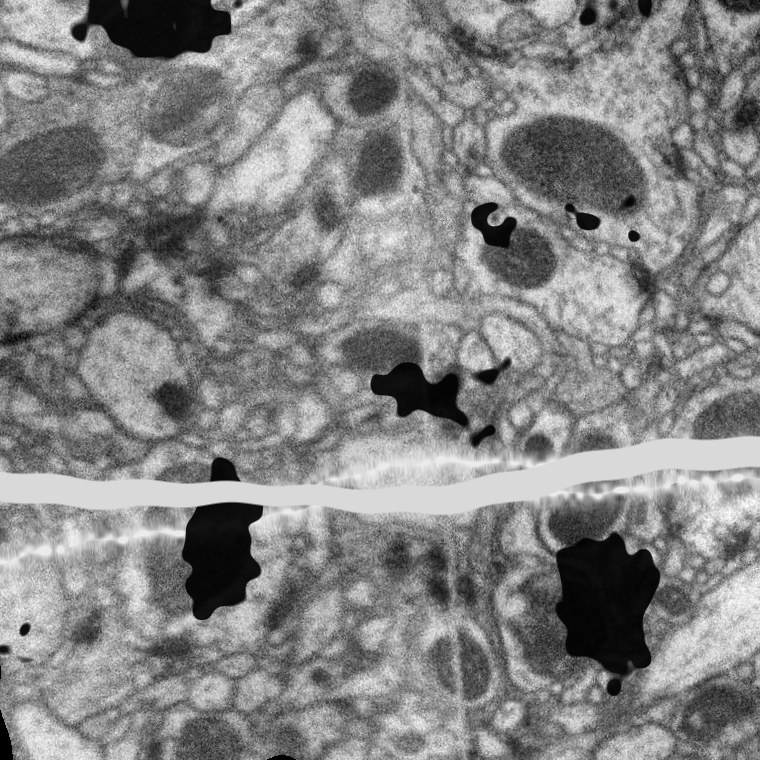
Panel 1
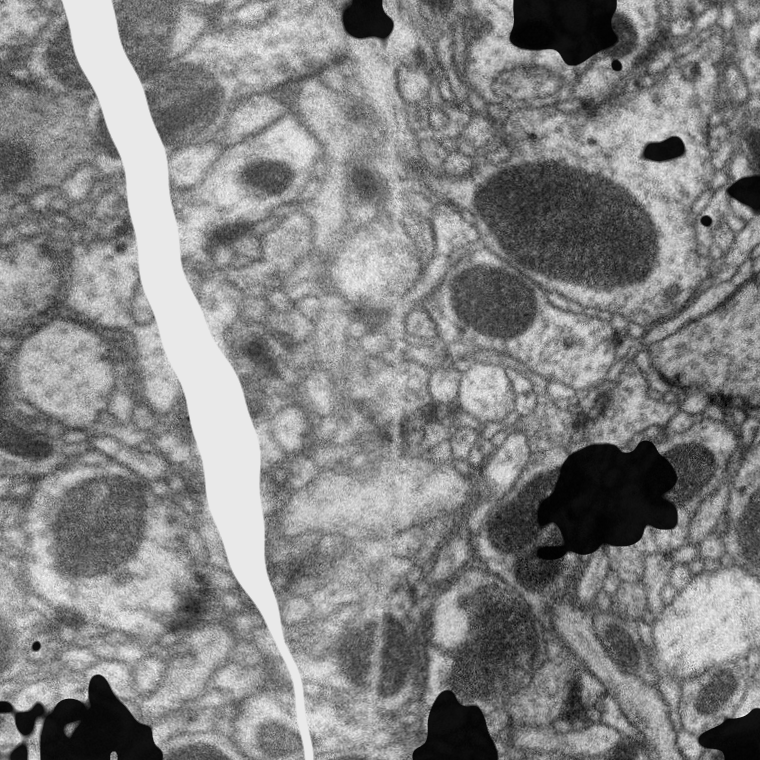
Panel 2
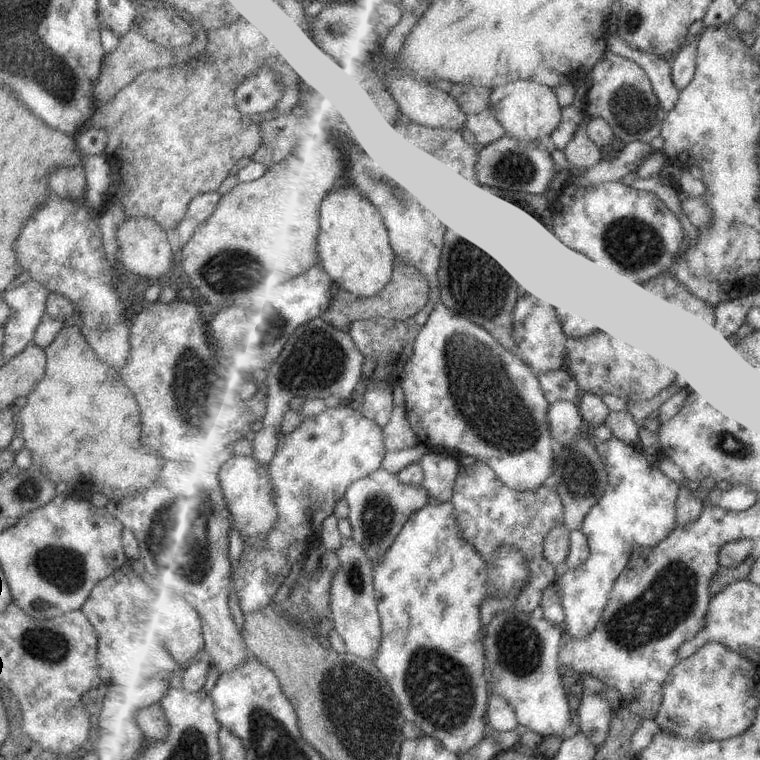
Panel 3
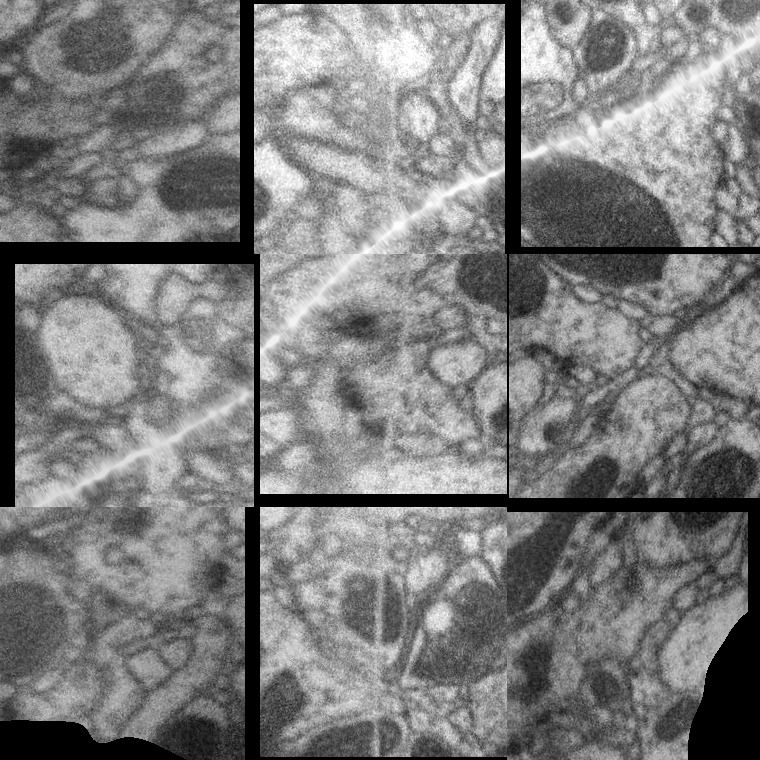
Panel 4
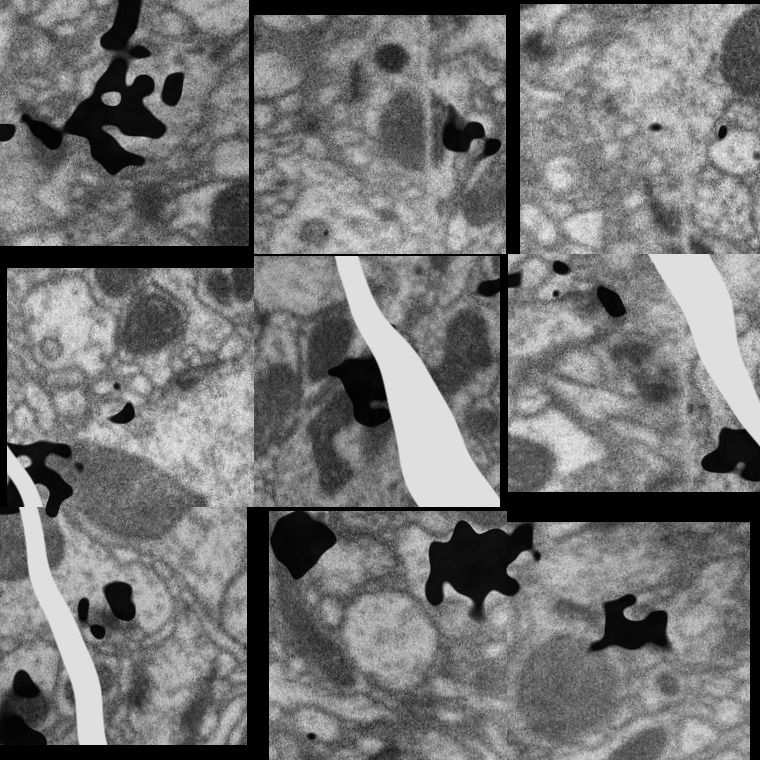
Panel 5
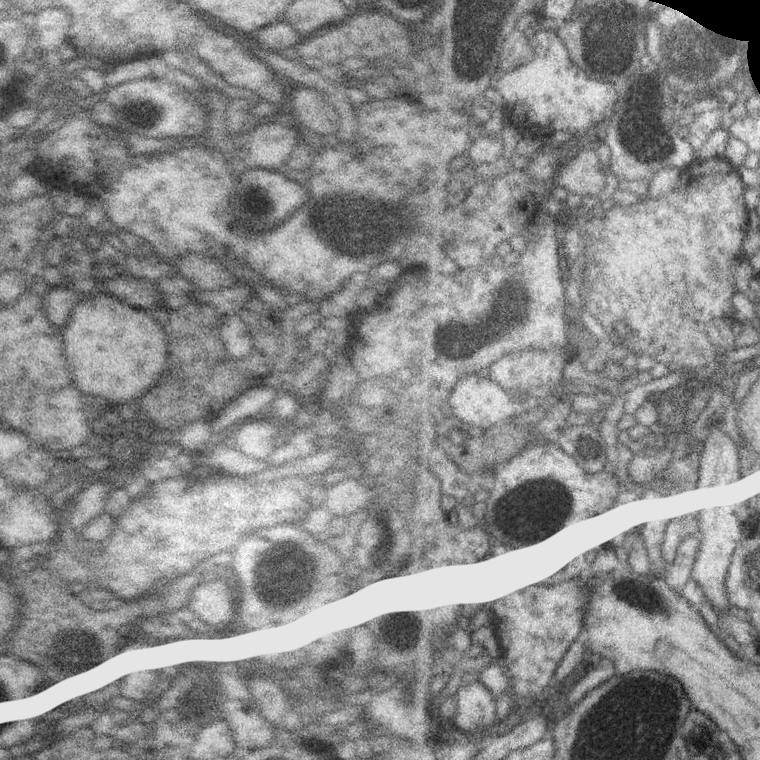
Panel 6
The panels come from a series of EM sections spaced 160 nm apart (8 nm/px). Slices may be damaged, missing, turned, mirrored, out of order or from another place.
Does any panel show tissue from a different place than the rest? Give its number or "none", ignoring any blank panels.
3

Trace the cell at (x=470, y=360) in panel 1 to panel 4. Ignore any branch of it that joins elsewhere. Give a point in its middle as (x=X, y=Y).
(x=460, y=363)

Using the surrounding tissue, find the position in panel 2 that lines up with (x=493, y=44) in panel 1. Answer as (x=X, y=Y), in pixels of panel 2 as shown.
(x=488, y=94)

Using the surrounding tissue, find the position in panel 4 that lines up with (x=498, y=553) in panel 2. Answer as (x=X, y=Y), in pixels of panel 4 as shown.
(x=493, y=554)

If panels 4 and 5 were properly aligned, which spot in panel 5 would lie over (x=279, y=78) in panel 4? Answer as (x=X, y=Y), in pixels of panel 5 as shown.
(x=566, y=348)

